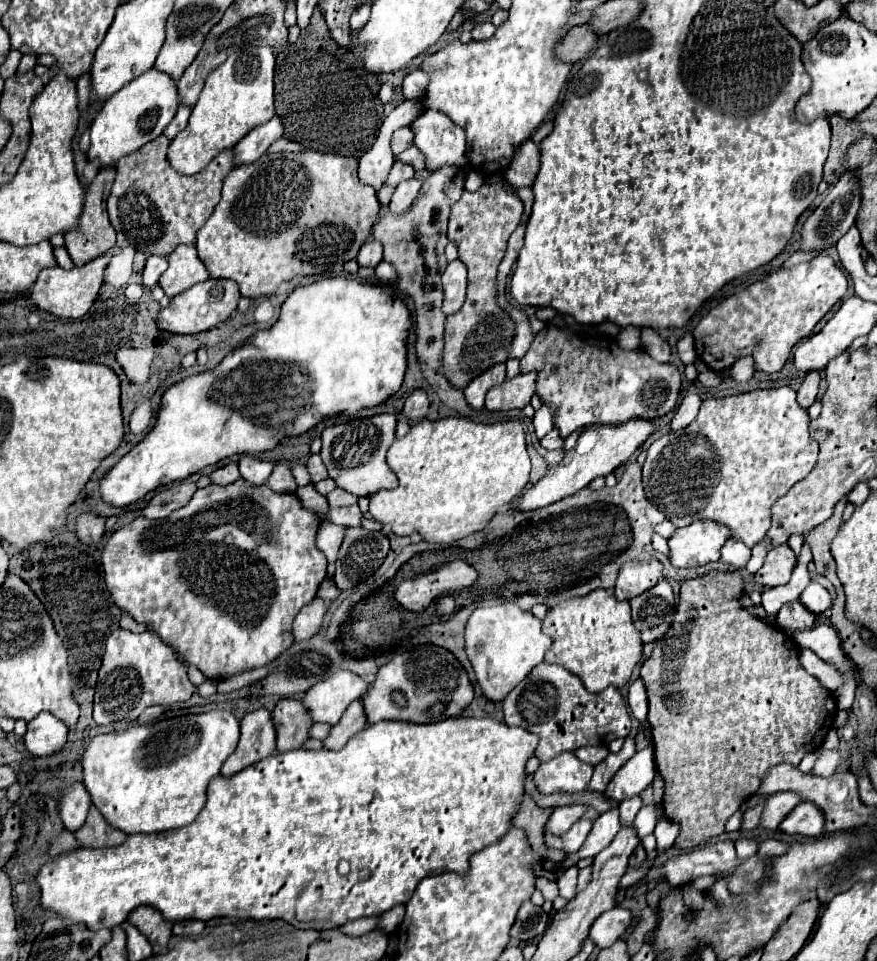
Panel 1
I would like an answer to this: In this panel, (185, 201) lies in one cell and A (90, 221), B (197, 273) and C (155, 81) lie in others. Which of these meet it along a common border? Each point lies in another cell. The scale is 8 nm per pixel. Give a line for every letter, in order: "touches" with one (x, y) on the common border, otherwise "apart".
A: touches (106, 207)
B: touches (178, 245)
C: touches (137, 148)

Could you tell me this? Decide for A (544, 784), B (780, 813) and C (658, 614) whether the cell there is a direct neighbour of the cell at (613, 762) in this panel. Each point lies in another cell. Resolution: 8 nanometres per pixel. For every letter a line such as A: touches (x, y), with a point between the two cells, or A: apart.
A: touches (591, 778)
B: apart
C: apart

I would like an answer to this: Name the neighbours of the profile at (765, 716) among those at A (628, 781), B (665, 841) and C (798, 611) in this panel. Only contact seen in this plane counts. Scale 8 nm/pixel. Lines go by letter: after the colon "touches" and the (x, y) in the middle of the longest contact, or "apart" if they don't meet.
A: touches (654, 759)
B: touches (676, 824)
C: touches (782, 629)

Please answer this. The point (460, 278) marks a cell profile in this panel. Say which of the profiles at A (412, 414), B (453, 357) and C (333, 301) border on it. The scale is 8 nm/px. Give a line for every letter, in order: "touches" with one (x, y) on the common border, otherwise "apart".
A: apart
B: touches (465, 286)
C: apart

